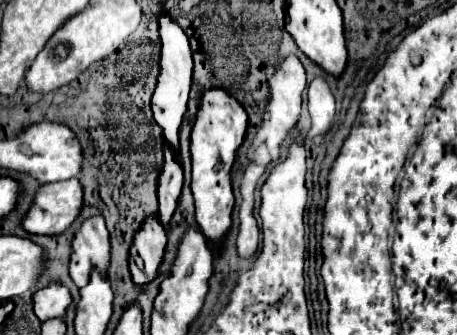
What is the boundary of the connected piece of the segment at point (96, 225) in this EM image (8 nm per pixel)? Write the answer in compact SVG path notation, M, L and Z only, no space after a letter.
M92 216L80 224L72 238L70 254L70 278L74 284L86 286L90 270L98 268L106 274L110 260L110 236L102 216Z

